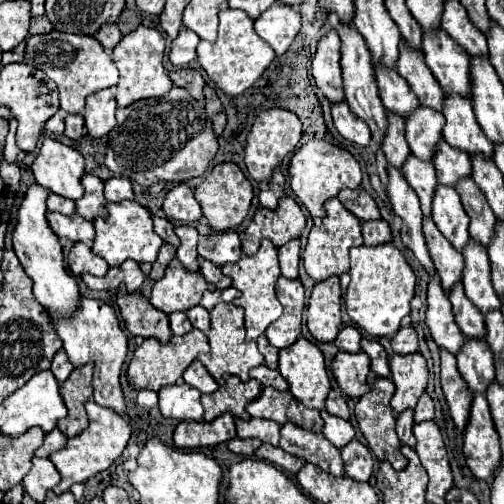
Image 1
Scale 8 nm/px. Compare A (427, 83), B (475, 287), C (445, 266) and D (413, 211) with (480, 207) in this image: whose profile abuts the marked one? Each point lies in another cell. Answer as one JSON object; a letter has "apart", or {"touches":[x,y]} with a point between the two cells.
{"A":"apart","B":{"touches":[477,241]},"C":"apart","D":"apart"}

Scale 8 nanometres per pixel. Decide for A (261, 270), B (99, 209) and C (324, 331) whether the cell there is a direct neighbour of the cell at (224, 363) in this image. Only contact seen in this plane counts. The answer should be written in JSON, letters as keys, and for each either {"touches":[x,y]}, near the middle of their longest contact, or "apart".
{"A":{"touches":[244,321]},"B":"apart","C":"apart"}

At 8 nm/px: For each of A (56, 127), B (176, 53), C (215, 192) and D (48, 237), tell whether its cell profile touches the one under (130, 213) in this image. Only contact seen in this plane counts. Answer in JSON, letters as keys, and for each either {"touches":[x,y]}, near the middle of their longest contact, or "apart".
{"A":"apart","B":"apart","C":"apart","D":"apart"}

